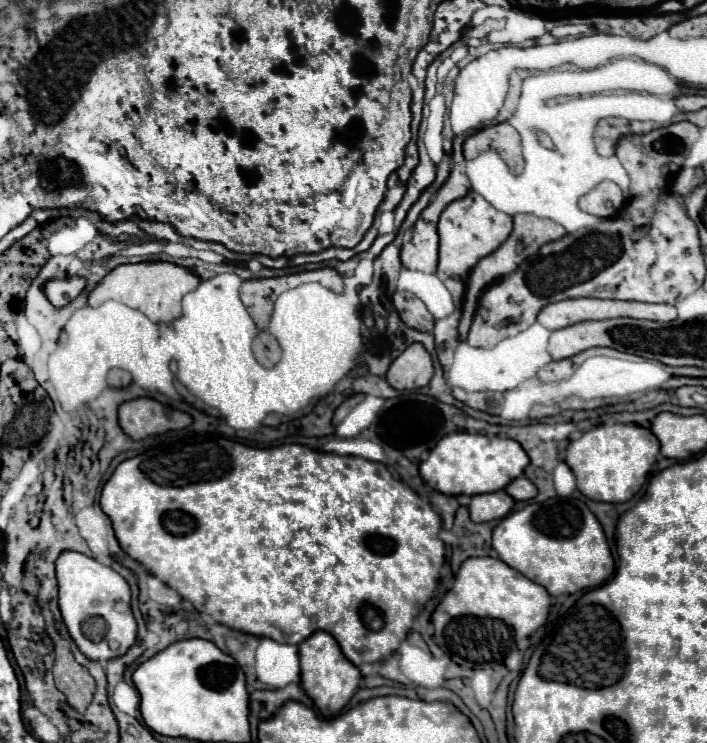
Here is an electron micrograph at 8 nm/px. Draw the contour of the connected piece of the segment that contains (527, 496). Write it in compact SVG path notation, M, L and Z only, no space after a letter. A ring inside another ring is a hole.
M519 476L515 478L507 488L505 492L515 498L515 500L533 500L537 496L537 488L535 484L531 484L531 480L527 480L525 476Z

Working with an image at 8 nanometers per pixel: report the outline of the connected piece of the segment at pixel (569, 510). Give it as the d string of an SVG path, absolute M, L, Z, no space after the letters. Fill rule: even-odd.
M573 498L531 502L507 514L493 530L493 548L505 564L545 586L551 596L595 588L605 584L615 572L615 562L599 520L581 500Z

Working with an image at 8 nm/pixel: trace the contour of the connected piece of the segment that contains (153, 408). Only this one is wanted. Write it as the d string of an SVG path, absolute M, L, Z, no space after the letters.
M147 396L119 406L119 424L133 440L143 440L175 428L187 428L191 422L193 420L187 412L179 412Z

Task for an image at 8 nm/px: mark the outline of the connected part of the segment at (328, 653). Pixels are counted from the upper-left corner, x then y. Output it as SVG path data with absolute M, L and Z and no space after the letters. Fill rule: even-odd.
M323 630L311 634L307 640L299 644L299 658L301 658L301 686L315 702L315 706L321 710L321 714L333 716L341 712L361 684L359 668L343 656L337 640Z

